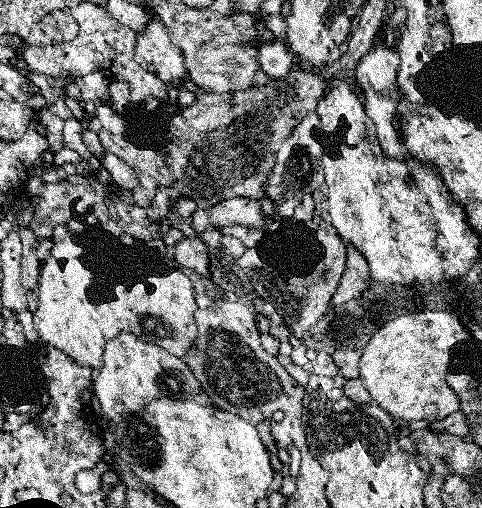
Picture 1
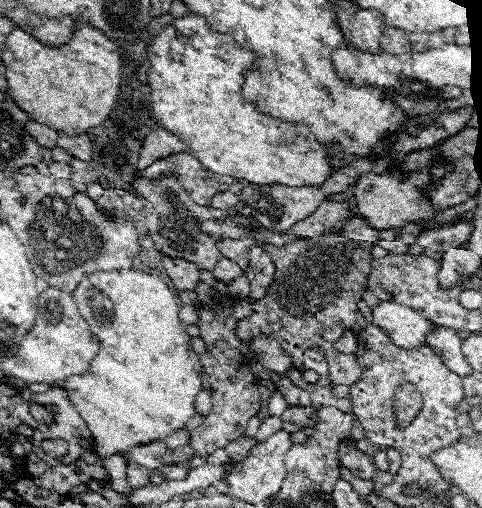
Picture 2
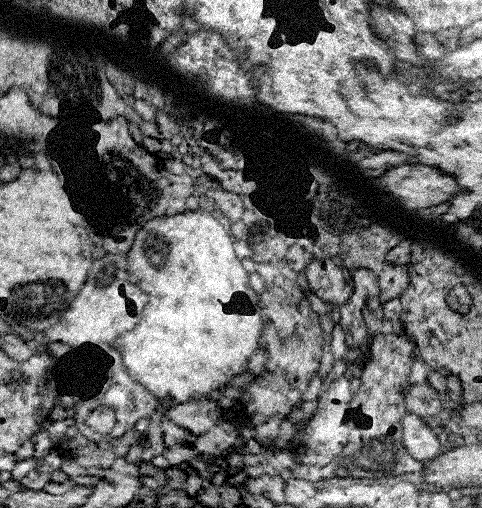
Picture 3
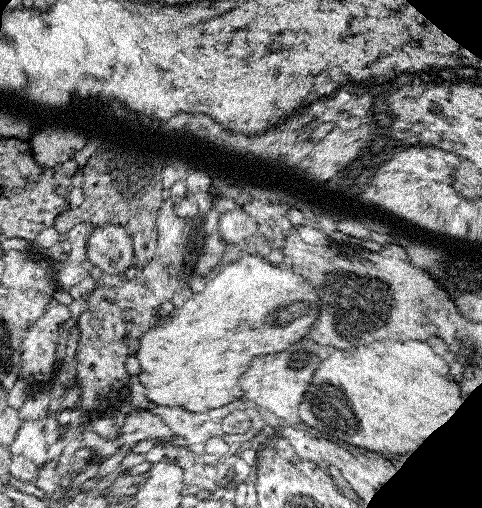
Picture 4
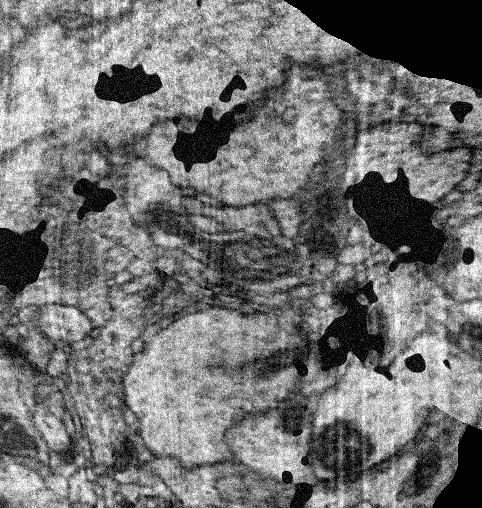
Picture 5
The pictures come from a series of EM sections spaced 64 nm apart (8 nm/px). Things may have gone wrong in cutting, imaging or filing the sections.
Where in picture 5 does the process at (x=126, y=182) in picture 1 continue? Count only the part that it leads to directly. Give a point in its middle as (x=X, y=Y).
(x=64, y=322)

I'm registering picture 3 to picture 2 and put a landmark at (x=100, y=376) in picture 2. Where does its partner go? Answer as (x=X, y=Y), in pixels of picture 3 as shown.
(x=153, y=327)

